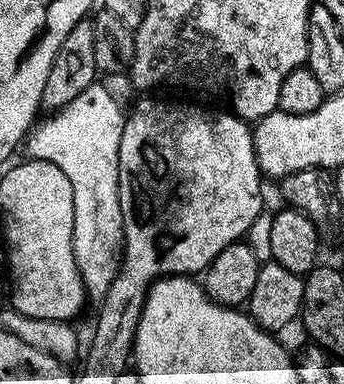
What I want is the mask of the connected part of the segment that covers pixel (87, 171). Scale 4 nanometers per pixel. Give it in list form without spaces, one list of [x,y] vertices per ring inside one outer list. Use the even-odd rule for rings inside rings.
[[[100,84],[78,92],[70,104],[55,111],[45,126],[37,125],[26,139],[28,158],[50,160],[62,168],[74,188],[74,260],[89,299],[106,296],[118,269],[118,251],[124,240],[118,196],[118,152],[122,144],[125,111],[120,110]],[[40,126],[40,127],[39,127]]]

